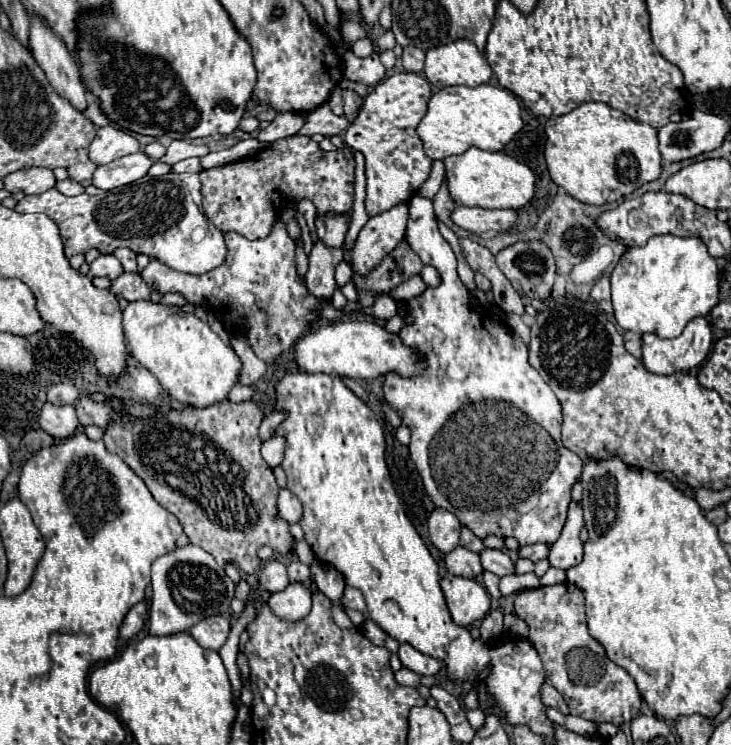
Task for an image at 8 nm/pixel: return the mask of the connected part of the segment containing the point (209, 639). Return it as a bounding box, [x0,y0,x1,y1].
[190,615,230,651]

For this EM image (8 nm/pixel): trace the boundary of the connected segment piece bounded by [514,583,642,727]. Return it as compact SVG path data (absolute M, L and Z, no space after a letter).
M558 583L550 587L536 587L536 589L526 589L520 591L516 601L514 601L516 615L524 619L530 627L528 641L536 647L544 669L546 669L546 679L560 691L560 695L566 699L570 713L578 715L582 719L590 719L596 723L614 723L620 727L622 723L628 723L632 717L638 715L642 697L638 693L638 687L634 679L616 663L612 663L604 651L604 647L590 637L588 627L586 627L586 611L584 611L584 595L582 591L572 585L572 583Z

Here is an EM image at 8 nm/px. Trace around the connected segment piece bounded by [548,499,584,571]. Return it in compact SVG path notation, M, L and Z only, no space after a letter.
M572 499L568 505L568 517L566 517L562 535L550 547L548 561L552 567L566 571L566 569L570 569L582 561L582 541L580 541L580 529L582 527L584 527L582 503Z

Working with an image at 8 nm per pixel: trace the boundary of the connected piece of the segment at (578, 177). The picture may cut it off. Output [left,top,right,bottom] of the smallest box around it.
[544,103,662,205]

